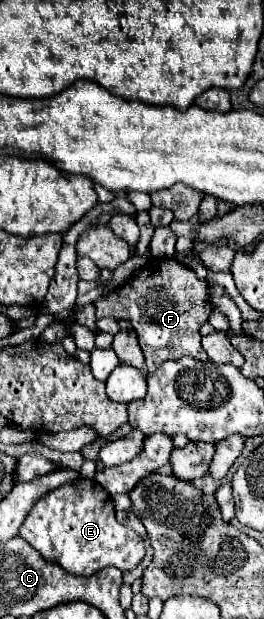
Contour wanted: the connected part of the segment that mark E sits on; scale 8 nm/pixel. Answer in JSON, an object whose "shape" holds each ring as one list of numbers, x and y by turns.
{"shape":[[78,478,70,484,64,484,56,490,52,490,50,496,44,496,42,500,38,500,38,504,34,504,32,512,28,514,28,518,22,524,20,536,34,550,38,550,44,556,44,560,56,562,66,572,78,574,78,576,90,576,106,566,116,566,122,572,126,572,126,570,136,568,144,556,144,540,134,530,116,522,112,498,108,496,108,492,104,492,104,488,100,488,100,484,96,484,90,478]]}

